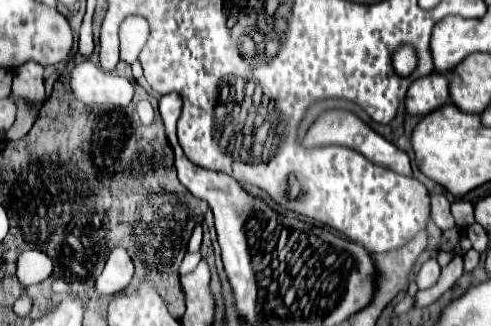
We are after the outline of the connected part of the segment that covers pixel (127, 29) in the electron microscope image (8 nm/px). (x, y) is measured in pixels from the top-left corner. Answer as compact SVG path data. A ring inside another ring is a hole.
M126 17L120 25L120 59L134 63L146 45L150 35L150 25L144 17Z

